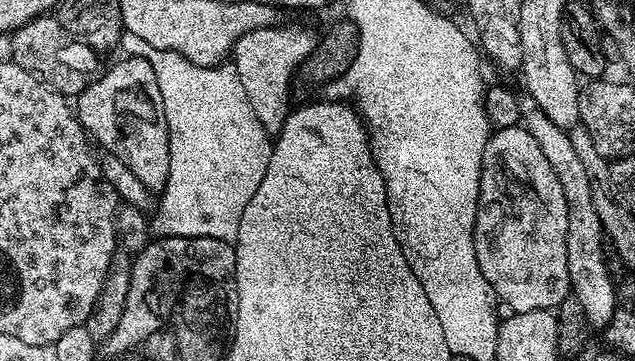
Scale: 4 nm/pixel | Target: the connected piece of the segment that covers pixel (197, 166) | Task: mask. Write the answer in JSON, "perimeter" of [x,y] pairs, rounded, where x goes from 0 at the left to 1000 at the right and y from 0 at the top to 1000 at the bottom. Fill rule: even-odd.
{"perimeter":[[[203,89],[192,100],[191,136],[195,150],[227,158],[241,186],[266,363],[266,496],[254,529],[257,548],[247,557],[250,604],[241,612],[243,643],[250,657],[328,657],[369,670],[380,629],[380,596],[386,596],[392,551],[398,551],[411,496],[417,496],[430,399],[417,352],[411,352],[411,330],[405,330],[405,307],[398,307],[398,285],[392,285],[392,263],[386,263],[386,241],[380,241],[369,177],[317,186],[272,141],[235,130],[228,108]]]}

